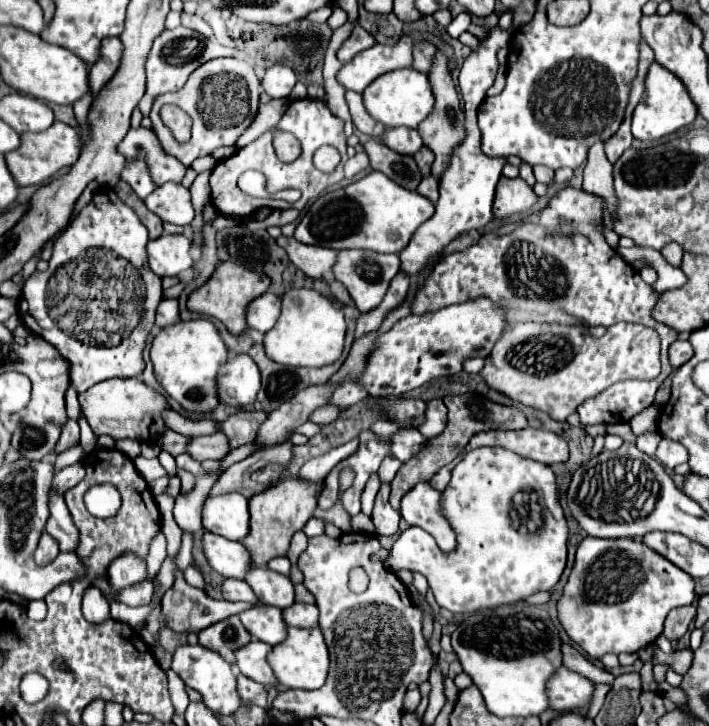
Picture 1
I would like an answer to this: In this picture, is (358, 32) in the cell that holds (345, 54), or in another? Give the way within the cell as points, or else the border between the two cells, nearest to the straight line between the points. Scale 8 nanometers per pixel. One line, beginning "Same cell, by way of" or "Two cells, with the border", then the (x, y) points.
Same cell, by way of (352, 43)

